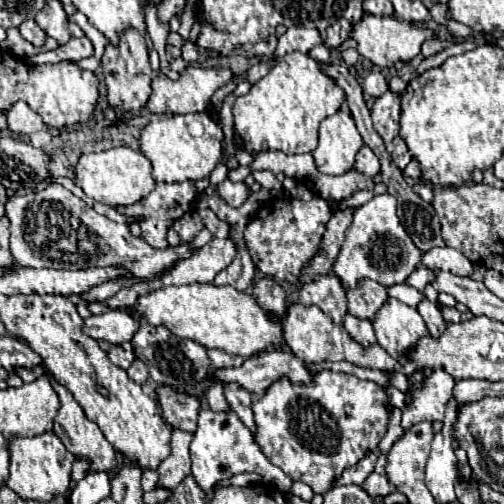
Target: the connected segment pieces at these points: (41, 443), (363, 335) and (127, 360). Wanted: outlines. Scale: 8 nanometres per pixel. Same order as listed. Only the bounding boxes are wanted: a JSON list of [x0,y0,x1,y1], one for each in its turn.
[[6,434,74,502],[344,314,376,346],[108,346,134,370]]

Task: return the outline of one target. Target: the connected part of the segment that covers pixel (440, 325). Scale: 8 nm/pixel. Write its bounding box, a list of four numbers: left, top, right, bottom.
[418,300,446,338]

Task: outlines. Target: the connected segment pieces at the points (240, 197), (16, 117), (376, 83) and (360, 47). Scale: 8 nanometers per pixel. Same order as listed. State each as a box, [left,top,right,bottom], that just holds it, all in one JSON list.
[[218,178,246,208],[8,102,46,136],[362,72,388,98],[348,14,432,66]]

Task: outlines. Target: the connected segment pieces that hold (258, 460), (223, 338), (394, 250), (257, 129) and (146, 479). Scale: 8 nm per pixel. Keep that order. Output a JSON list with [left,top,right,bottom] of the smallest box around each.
[[190,408,290,492],[132,284,282,358],[332,194,422,290],[232,52,344,154],[142,470,158,492]]

